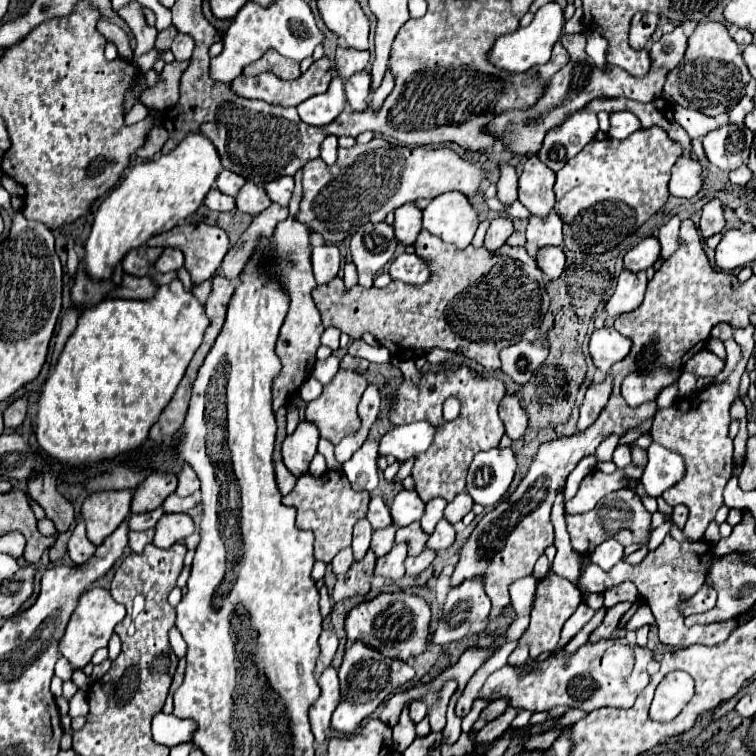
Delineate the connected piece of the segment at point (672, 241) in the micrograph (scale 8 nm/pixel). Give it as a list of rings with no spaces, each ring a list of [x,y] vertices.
[[[674,216],[670,222],[666,222],[660,232],[658,232],[658,240],[660,240],[660,258],[662,260],[668,260],[680,246],[680,236],[678,236],[678,230],[680,230],[680,218]]]

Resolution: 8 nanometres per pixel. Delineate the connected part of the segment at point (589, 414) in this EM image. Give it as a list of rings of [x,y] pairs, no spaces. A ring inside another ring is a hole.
[[[608,376],[604,382],[600,384],[592,384],[584,396],[584,402],[580,406],[580,418],[578,418],[578,426],[576,430],[582,432],[586,430],[592,420],[596,420],[596,416],[602,412],[604,404],[608,402],[608,396],[612,392],[612,378]]]

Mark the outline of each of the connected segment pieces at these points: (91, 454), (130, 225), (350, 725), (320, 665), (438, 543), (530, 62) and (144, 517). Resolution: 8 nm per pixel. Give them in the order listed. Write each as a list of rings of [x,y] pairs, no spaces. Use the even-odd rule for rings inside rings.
[[[174,278],[166,286],[160,286],[156,290],[156,294],[148,300],[102,300],[94,308],[84,310],[82,316],[78,318],[76,330],[72,332],[72,336],[64,344],[64,350],[62,350],[52,374],[46,378],[46,382],[42,386],[42,394],[40,394],[40,400],[38,400],[38,414],[36,414],[36,438],[38,438],[40,448],[44,452],[48,452],[52,458],[66,460],[66,462],[72,462],[72,464],[94,464],[98,460],[116,458],[122,452],[138,448],[148,438],[152,424],[158,420],[160,412],[164,410],[164,406],[168,404],[172,394],[176,392],[196,348],[202,344],[202,336],[204,336],[206,328],[208,328],[208,316],[204,314],[204,306],[194,298],[194,294],[184,290],[184,286],[178,278]]]
[[[190,132],[170,154],[140,162],[130,168],[124,180],[100,204],[92,232],[84,246],[82,264],[92,278],[110,278],[124,254],[160,232],[172,230],[180,220],[192,216],[216,182],[222,164],[214,144],[202,132]]]
[[[354,642],[344,652],[344,662],[338,670],[342,700],[332,714],[332,728],[342,734],[352,734],[362,720],[366,720],[392,692],[400,690],[414,678],[414,668],[404,660],[392,660],[384,654],[368,648],[362,642]]]
[[[324,630],[320,634],[318,644],[320,644],[320,656],[318,656],[316,670],[314,670],[316,676],[320,676],[324,672],[324,668],[328,668],[328,664],[332,662],[334,654],[336,654],[336,648],[338,648],[338,638],[336,638],[336,634],[332,630]]]
[[[442,518],[442,520],[438,522],[436,530],[432,532],[432,536],[428,538],[426,546],[428,546],[428,548],[432,548],[432,550],[442,550],[442,548],[448,548],[448,546],[452,546],[454,538],[456,538],[454,526],[452,526],[452,524],[450,524],[446,518]]]
[[[552,2],[552,4],[544,4],[534,20],[526,26],[526,28],[518,28],[516,32],[512,34],[506,34],[506,36],[500,36],[494,46],[490,48],[490,52],[486,54],[488,62],[492,62],[496,68],[502,68],[510,74],[520,74],[520,72],[528,72],[530,68],[538,66],[538,64],[546,64],[550,60],[550,52],[552,52],[552,46],[558,42],[560,34],[562,34],[562,26],[564,26],[564,12],[562,8]]]
[[[156,508],[152,512],[146,512],[146,514],[132,514],[130,516],[130,530],[138,530],[138,532],[144,532],[148,528],[154,528],[156,522],[160,520],[160,516],[164,516],[164,508]]]

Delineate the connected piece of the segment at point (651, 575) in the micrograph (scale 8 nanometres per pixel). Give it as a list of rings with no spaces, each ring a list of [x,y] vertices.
[[[668,534],[664,538],[664,542],[656,550],[648,552],[648,556],[640,564],[632,566],[632,564],[626,564],[622,560],[616,566],[612,566],[608,572],[604,572],[596,564],[588,564],[588,566],[582,568],[580,578],[574,582],[574,586],[580,592],[598,592],[598,594],[602,594],[608,588],[630,580],[630,582],[636,584],[636,588],[640,592],[640,598],[650,606],[650,610],[652,610],[652,614],[656,618],[658,630],[660,630],[660,642],[662,644],[670,644],[670,646],[676,646],[676,648],[688,648],[692,644],[716,646],[716,644],[724,642],[734,632],[734,628],[738,626],[738,618],[736,620],[728,620],[728,624],[708,624],[708,626],[686,628],[684,626],[684,618],[676,612],[676,604],[680,604],[684,598],[693,596],[698,591],[698,588],[702,587],[704,572],[706,572],[706,566],[702,564],[702,558],[698,554],[690,552],[686,544],[676,542]]]

